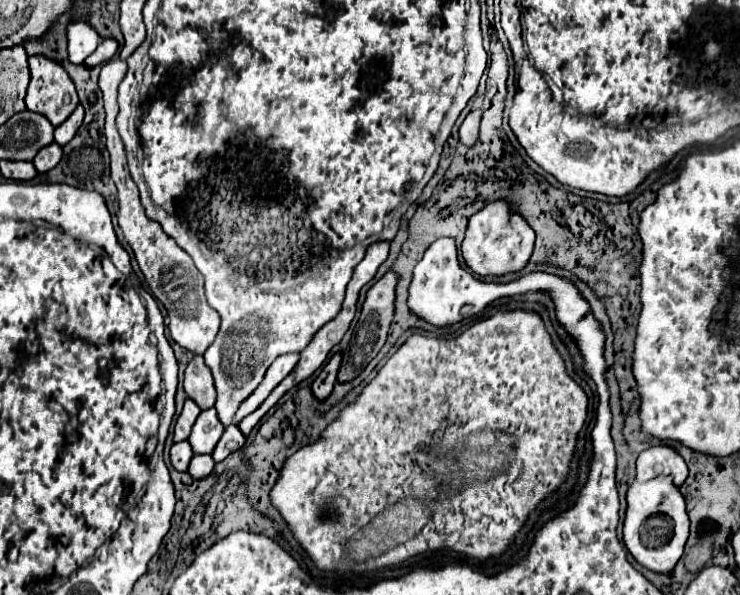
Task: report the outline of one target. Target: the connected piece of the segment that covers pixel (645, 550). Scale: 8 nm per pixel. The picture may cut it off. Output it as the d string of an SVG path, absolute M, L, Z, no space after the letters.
M658 476L650 482L634 482L628 488L628 508L624 520L624 544L628 552L652 572L672 572L682 558L684 544L688 540L688 514L686 502L678 486L674 486L670 476Z

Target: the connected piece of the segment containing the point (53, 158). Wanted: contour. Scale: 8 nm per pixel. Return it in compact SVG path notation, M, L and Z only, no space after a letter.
M52 142L50 146L42 148L42 150L36 154L34 166L36 166L36 170L42 174L42 172L52 170L52 168L60 162L60 158L62 158L62 148L60 148L56 142Z

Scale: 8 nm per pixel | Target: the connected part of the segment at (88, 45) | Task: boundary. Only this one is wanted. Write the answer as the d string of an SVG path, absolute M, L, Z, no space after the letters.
M80 16L80 20L72 20L68 24L68 54L70 62L82 64L100 44L100 34L92 28L86 16Z

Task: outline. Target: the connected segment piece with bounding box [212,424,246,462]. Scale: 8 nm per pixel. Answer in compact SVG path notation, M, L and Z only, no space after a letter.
M230 424L230 426L224 430L220 442L216 444L216 448L214 448L214 452L212 452L214 462L222 462L228 454L240 450L240 448L244 446L244 442L246 442L246 436L240 432L240 428L238 428L236 424Z

